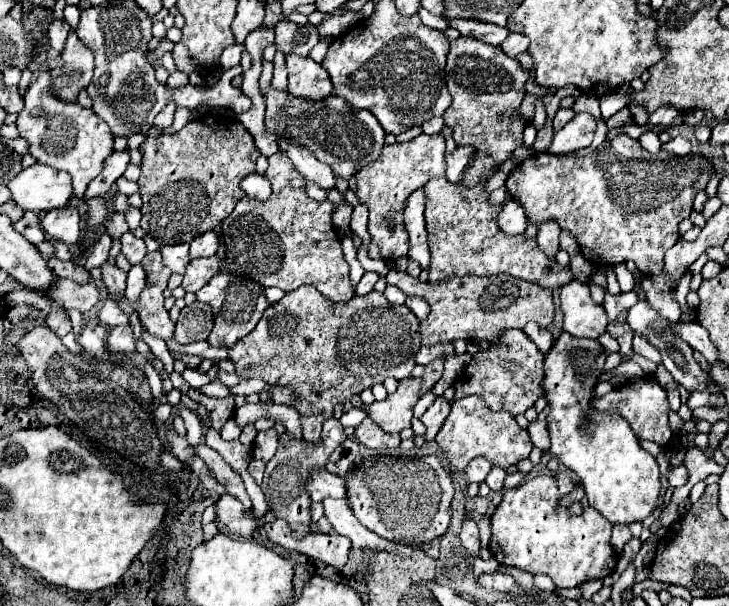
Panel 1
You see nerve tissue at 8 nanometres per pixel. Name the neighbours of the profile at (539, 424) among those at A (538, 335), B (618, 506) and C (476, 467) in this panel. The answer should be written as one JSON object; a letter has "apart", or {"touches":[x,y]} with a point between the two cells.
{"A":"apart","B":{"touches":[547,426]},"C":"apart"}

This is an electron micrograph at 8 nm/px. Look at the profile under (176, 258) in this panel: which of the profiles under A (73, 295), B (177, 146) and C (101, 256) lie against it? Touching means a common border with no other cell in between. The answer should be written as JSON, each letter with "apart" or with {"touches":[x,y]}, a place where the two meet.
{"A":"apart","B":{"touches":[176,243]},"C":"apart"}

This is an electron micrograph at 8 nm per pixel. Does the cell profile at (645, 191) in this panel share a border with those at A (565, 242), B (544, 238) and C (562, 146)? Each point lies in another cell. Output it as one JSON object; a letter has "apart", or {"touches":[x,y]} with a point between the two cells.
{"A":{"touches":[574,238]},"B":{"touches":[552,220]},"C":{"touches":[556,154]}}

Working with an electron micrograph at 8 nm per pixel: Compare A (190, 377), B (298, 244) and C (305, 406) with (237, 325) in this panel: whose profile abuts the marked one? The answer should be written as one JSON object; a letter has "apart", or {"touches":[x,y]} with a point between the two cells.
{"A":"apart","B":{"touches":[243,277]},"C":{"touches":[253,328]}}

